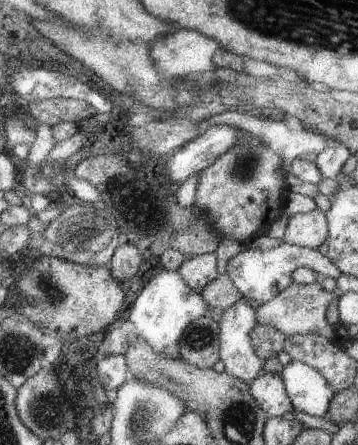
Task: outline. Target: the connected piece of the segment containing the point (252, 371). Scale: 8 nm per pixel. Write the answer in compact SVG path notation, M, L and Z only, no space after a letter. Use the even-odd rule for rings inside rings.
M244 298L236 302L230 309L224 311L220 322L220 360L224 363L225 374L234 376L249 385L257 377L265 373L265 361L255 352L255 347L250 337L251 331L258 323L257 311Z

